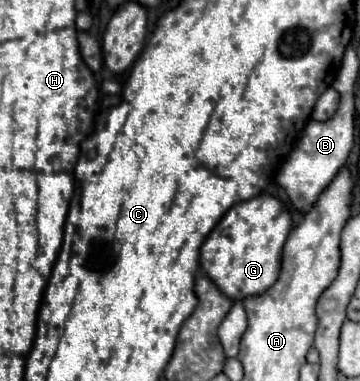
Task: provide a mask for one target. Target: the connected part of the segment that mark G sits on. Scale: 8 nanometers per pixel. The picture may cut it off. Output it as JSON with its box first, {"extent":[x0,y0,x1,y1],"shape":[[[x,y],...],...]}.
{"extent":[199,195,291,301],"shape":[[[257,195],[249,201],[235,203],[235,207],[231,207],[231,211],[227,211],[227,215],[219,221],[217,229],[211,231],[211,235],[205,239],[199,255],[199,265],[207,273],[207,277],[217,285],[217,289],[229,299],[241,301],[241,297],[261,295],[263,291],[267,291],[267,287],[271,287],[271,283],[275,283],[275,275],[279,275],[281,251],[289,235],[289,229],[291,229],[289,211],[279,199],[271,195]]]}

